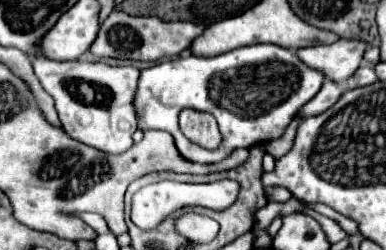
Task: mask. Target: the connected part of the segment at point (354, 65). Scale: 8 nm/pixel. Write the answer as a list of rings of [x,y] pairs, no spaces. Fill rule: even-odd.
[[[340,39],[332,45],[314,45],[298,49],[298,57],[312,69],[322,71],[328,79],[342,83],[360,67],[364,51],[370,45],[358,39]]]

